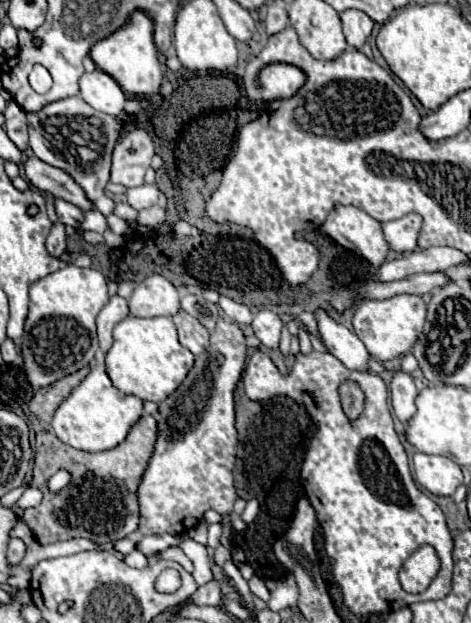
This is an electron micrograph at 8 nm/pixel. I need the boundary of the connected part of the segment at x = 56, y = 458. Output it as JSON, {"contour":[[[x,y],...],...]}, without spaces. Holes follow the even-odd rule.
{"contour":[[[145,413],[133,425],[127,439],[119,443],[115,449],[95,453],[93,457],[83,457],[83,451],[65,445],[53,431],[37,433],[37,453],[35,453],[31,487],[43,491],[43,503],[41,507],[25,511],[23,515],[23,521],[33,529],[37,541],[41,545],[47,545],[55,541],[85,537],[97,543],[107,543],[123,539],[133,531],[137,531],[139,503],[135,499],[135,491],[153,455],[155,435],[157,435],[157,423],[151,415]],[[57,469],[67,469],[73,475],[73,479],[63,491],[51,493],[47,489],[47,479]],[[41,511],[45,511],[45,515],[51,515],[51,521],[39,521]]]}

